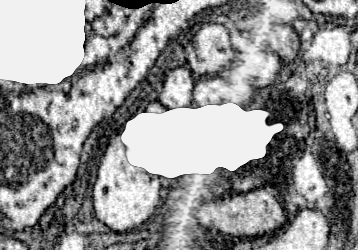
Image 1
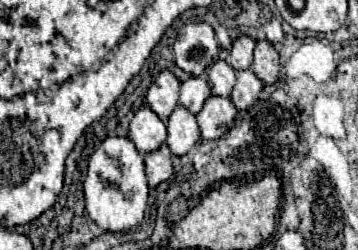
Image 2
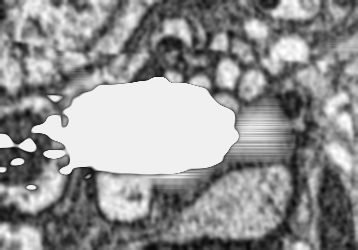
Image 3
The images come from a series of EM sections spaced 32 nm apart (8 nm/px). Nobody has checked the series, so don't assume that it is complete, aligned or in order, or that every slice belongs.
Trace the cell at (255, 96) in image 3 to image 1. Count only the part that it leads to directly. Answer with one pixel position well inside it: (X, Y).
(265, 65)

